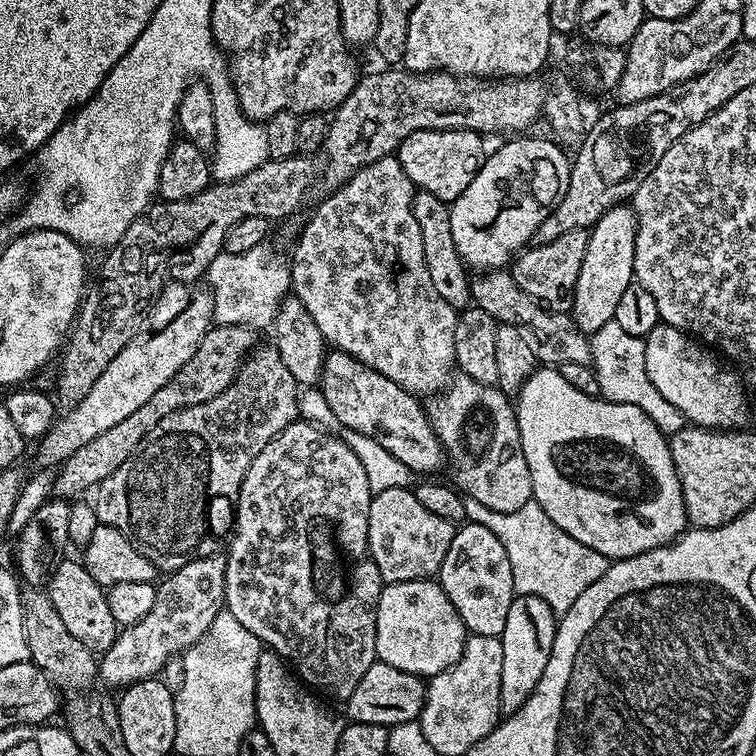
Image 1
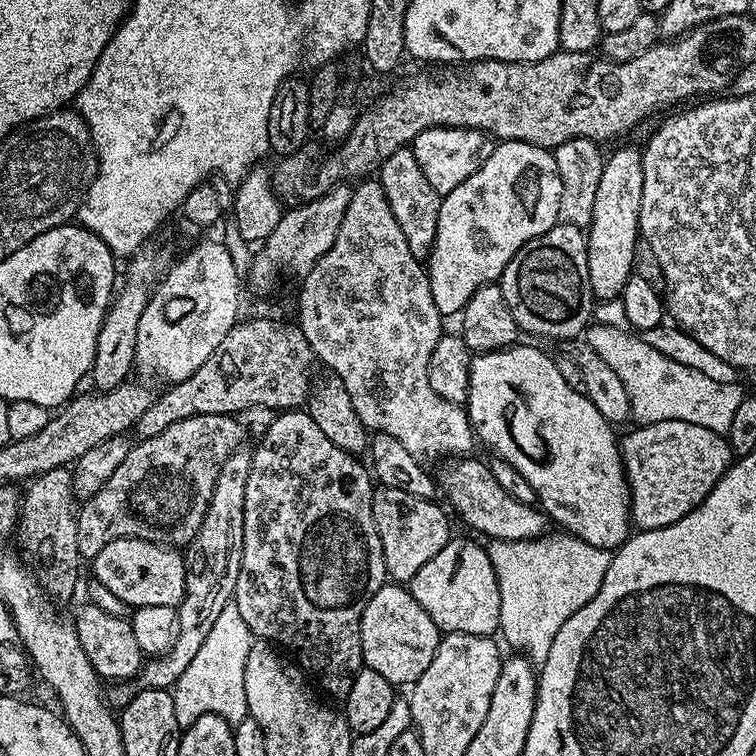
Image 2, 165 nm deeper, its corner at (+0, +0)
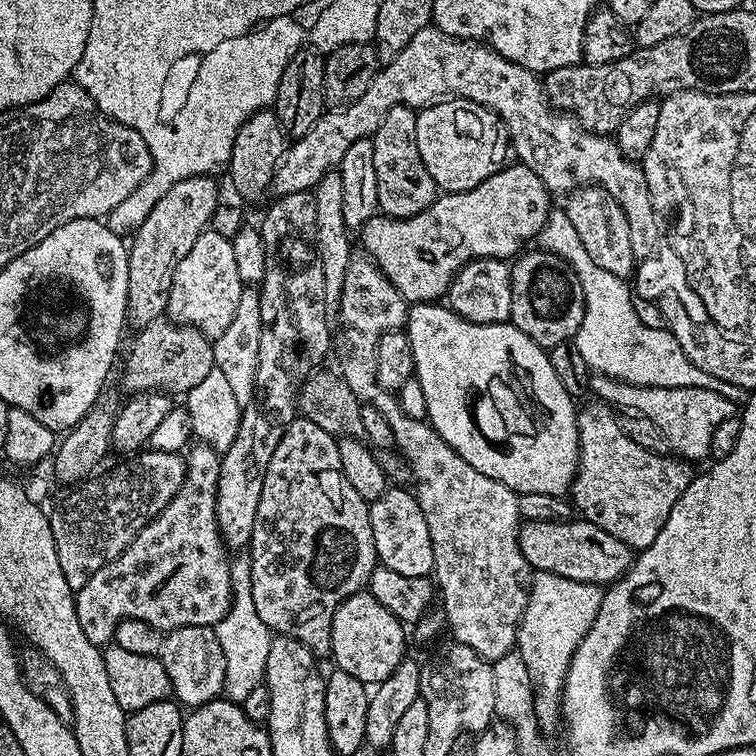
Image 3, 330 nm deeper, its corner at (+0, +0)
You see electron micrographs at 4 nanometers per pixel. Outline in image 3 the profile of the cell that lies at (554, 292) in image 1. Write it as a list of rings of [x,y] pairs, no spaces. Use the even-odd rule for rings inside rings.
[[[525,251],[517,255],[511,265],[511,323],[541,348],[550,350],[559,344],[569,343],[575,337],[578,326],[582,326],[584,299],[582,286],[577,282],[576,275],[572,273],[563,258],[552,252],[535,251]]]

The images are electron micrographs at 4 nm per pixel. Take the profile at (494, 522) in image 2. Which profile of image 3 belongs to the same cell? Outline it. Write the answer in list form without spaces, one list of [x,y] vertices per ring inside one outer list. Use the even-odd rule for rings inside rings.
[[[583,518],[554,522],[524,520],[520,525],[520,549],[529,569],[601,586],[621,580],[634,559],[633,548],[622,542],[622,538],[614,538],[604,527],[594,526]]]

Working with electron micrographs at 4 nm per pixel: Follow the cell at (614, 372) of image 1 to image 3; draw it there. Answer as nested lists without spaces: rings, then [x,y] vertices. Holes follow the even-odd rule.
[[[596,374],[591,377],[590,392],[591,395],[596,395],[593,397],[597,401],[650,418],[650,422],[654,422],[654,426],[662,430],[665,441],[669,445],[672,443],[671,451],[688,462],[704,459],[707,461],[712,454],[710,438],[714,434],[714,429],[720,423],[726,422],[726,418],[737,415],[738,412],[738,405],[730,402],[730,398],[722,398],[722,394],[698,386],[643,388],[616,380],[613,376]]]

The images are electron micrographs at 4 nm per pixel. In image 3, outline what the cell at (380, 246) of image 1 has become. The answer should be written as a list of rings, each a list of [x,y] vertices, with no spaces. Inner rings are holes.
[[[364,254],[353,255],[346,268],[338,303],[340,332],[344,335],[344,357],[340,360],[338,372],[357,400],[372,404],[382,412],[393,432],[395,447],[400,447],[399,453],[408,461],[411,479],[416,479],[414,495],[426,518],[426,526],[430,529],[430,542],[434,546],[434,580],[439,595],[440,592],[444,595],[442,611],[449,631],[452,630],[454,634],[453,639],[470,646],[484,660],[493,662],[516,648],[516,635],[528,600],[530,569],[520,549],[520,498],[494,477],[474,470],[474,466],[470,466],[462,454],[458,454],[433,430],[427,419],[410,418],[400,409],[399,399],[376,381],[378,342],[382,334],[403,329],[407,325],[409,307],[408,301],[402,298],[399,290],[388,281],[386,274],[382,274],[380,267],[371,258]]]

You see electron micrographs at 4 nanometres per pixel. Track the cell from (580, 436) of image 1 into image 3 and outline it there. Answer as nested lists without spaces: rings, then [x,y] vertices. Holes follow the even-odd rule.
[[[429,302],[426,304],[413,304],[408,309],[408,322],[406,331],[410,338],[410,346],[414,350],[414,366],[416,374],[414,379],[422,386],[422,394],[426,397],[427,421],[431,424],[433,430],[442,437],[449,446],[474,470],[482,474],[494,477],[498,482],[505,484],[509,490],[517,494],[525,492],[526,494],[554,494],[555,496],[567,497],[572,491],[572,484],[576,481],[576,470],[580,466],[580,439],[578,438],[578,422],[576,421],[577,405],[574,398],[558,382],[558,374],[554,374],[554,366],[550,366],[548,352],[541,348],[539,344],[522,330],[518,330],[515,324],[509,322],[506,324],[475,324],[466,318],[462,318],[457,312],[445,306],[440,302]]]

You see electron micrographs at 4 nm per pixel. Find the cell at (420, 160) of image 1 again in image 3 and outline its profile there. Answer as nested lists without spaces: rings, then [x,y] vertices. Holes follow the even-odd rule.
[[[459,98],[438,100],[417,111],[416,129],[418,154],[422,154],[422,162],[441,193],[474,190],[474,186],[505,167],[510,156],[510,141],[500,117],[478,102]]]

